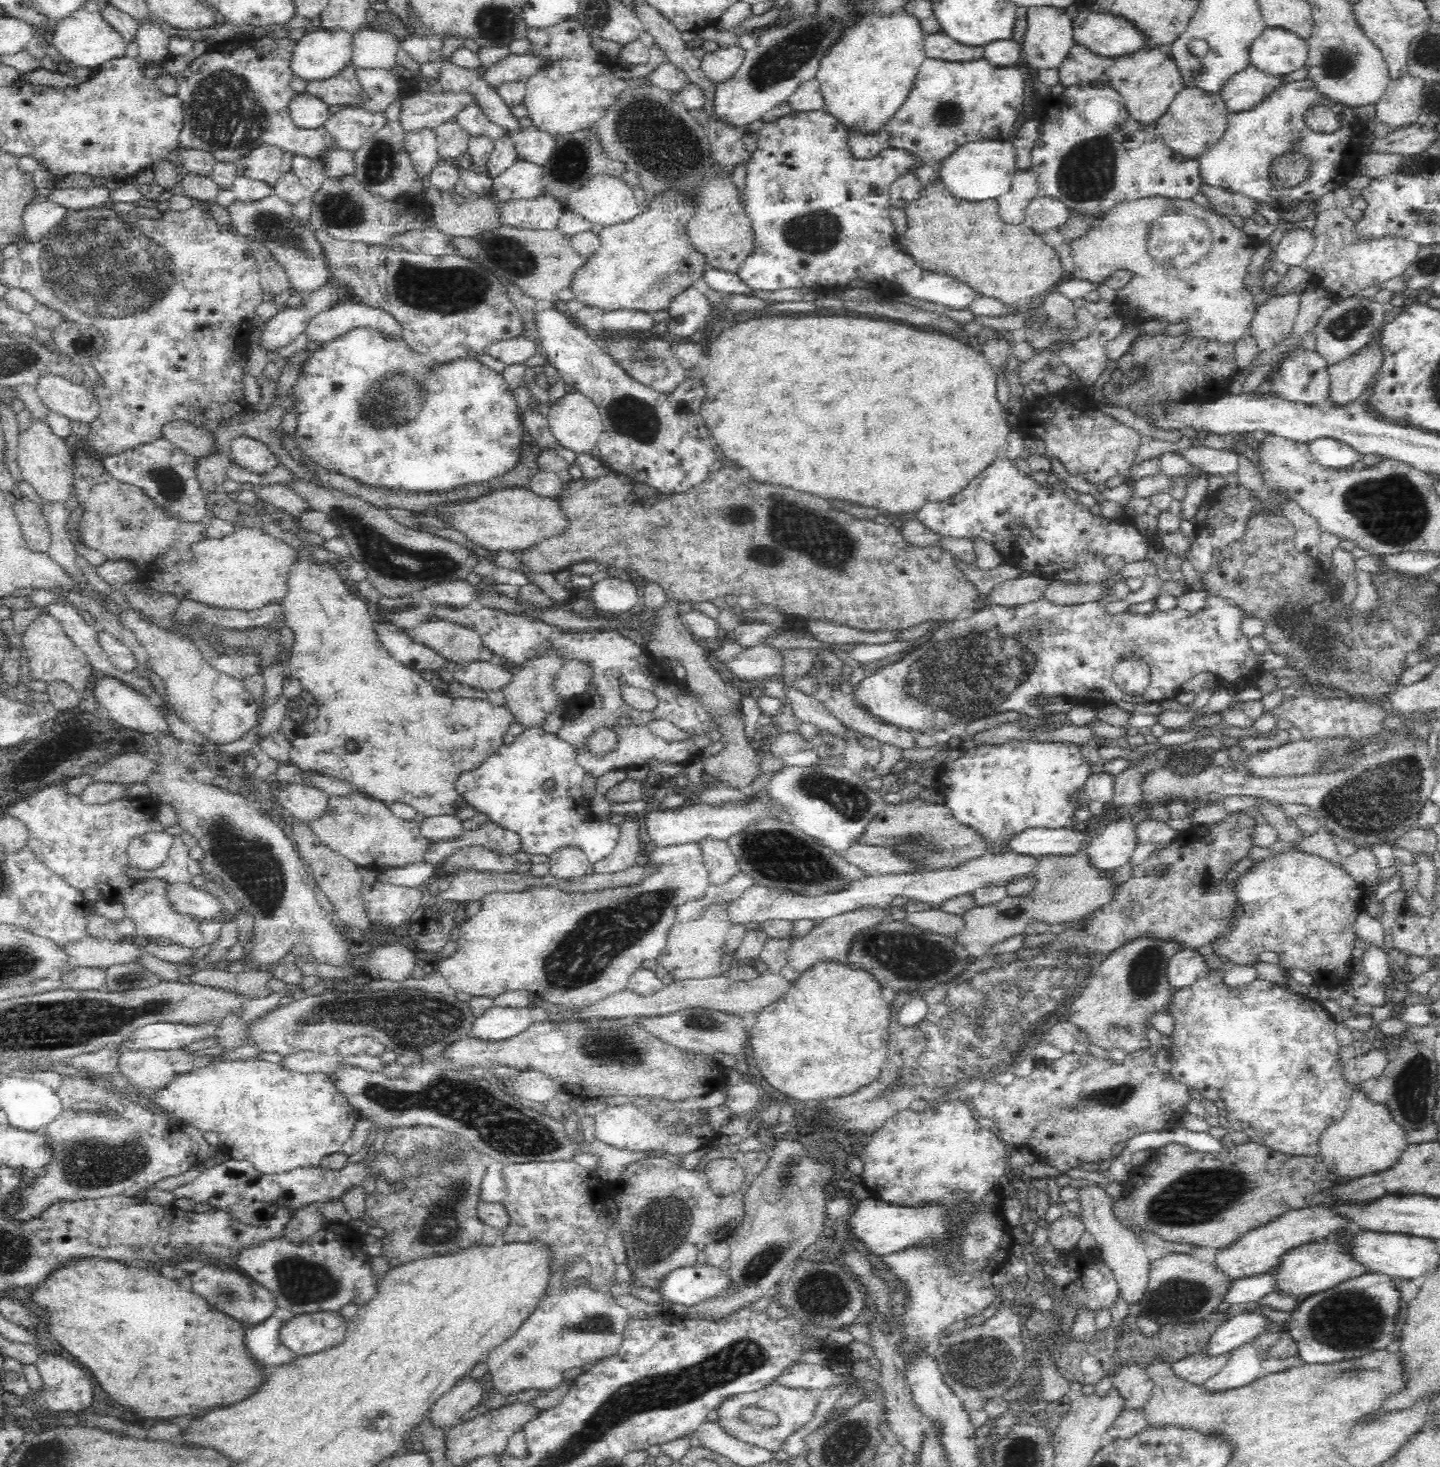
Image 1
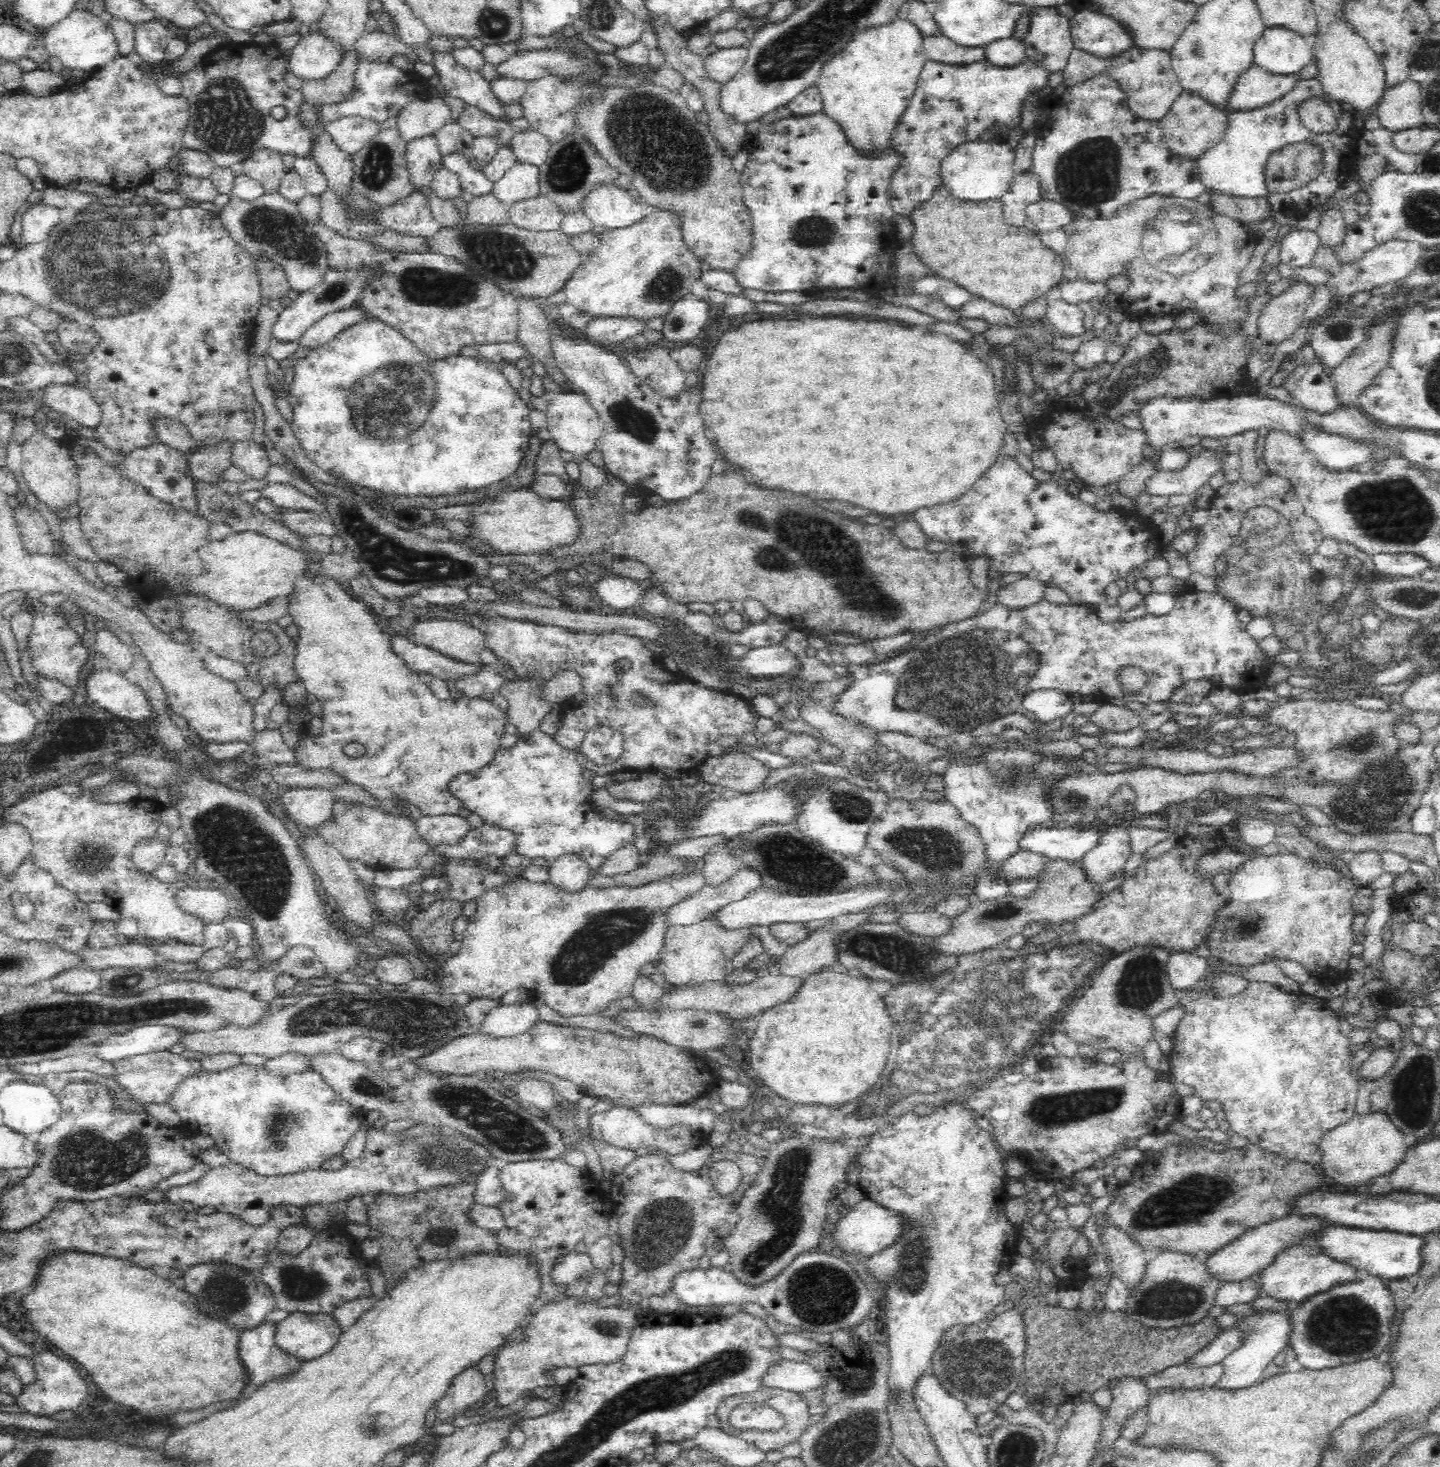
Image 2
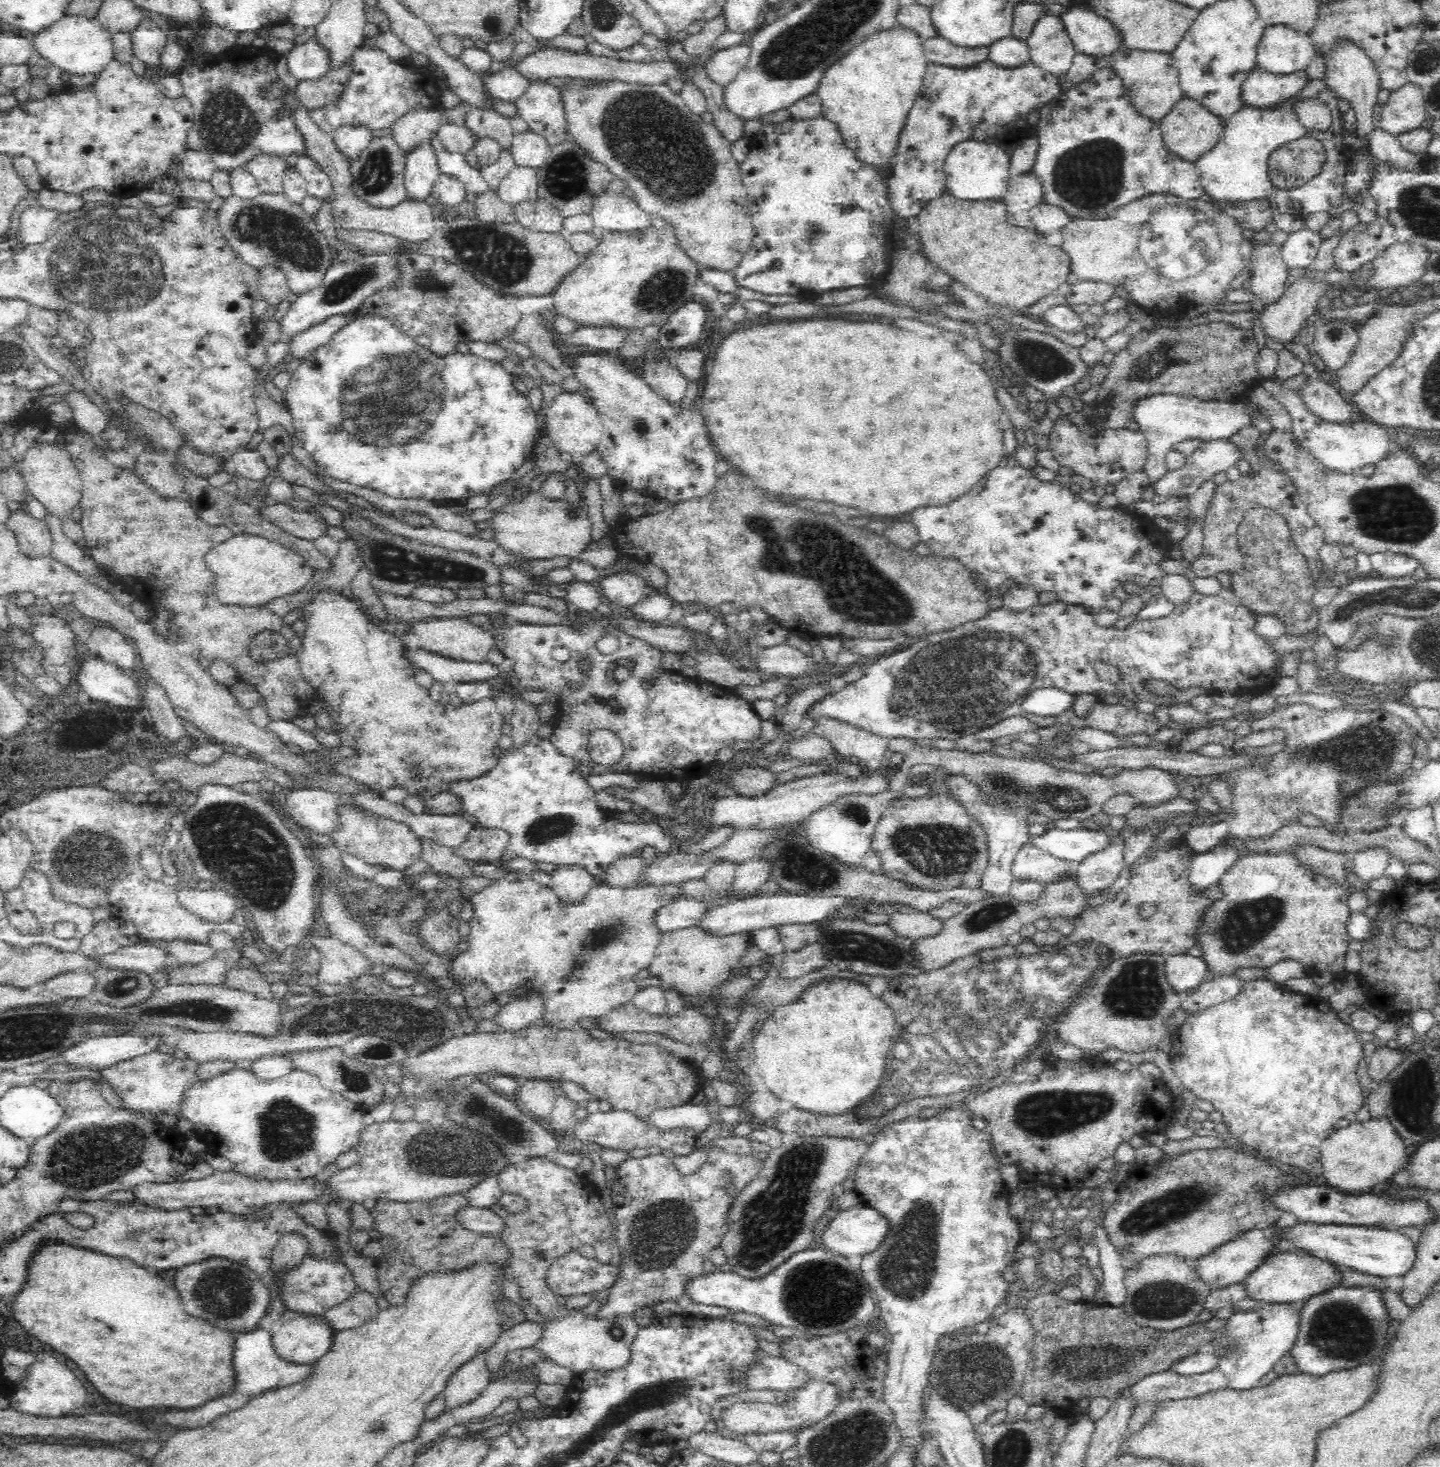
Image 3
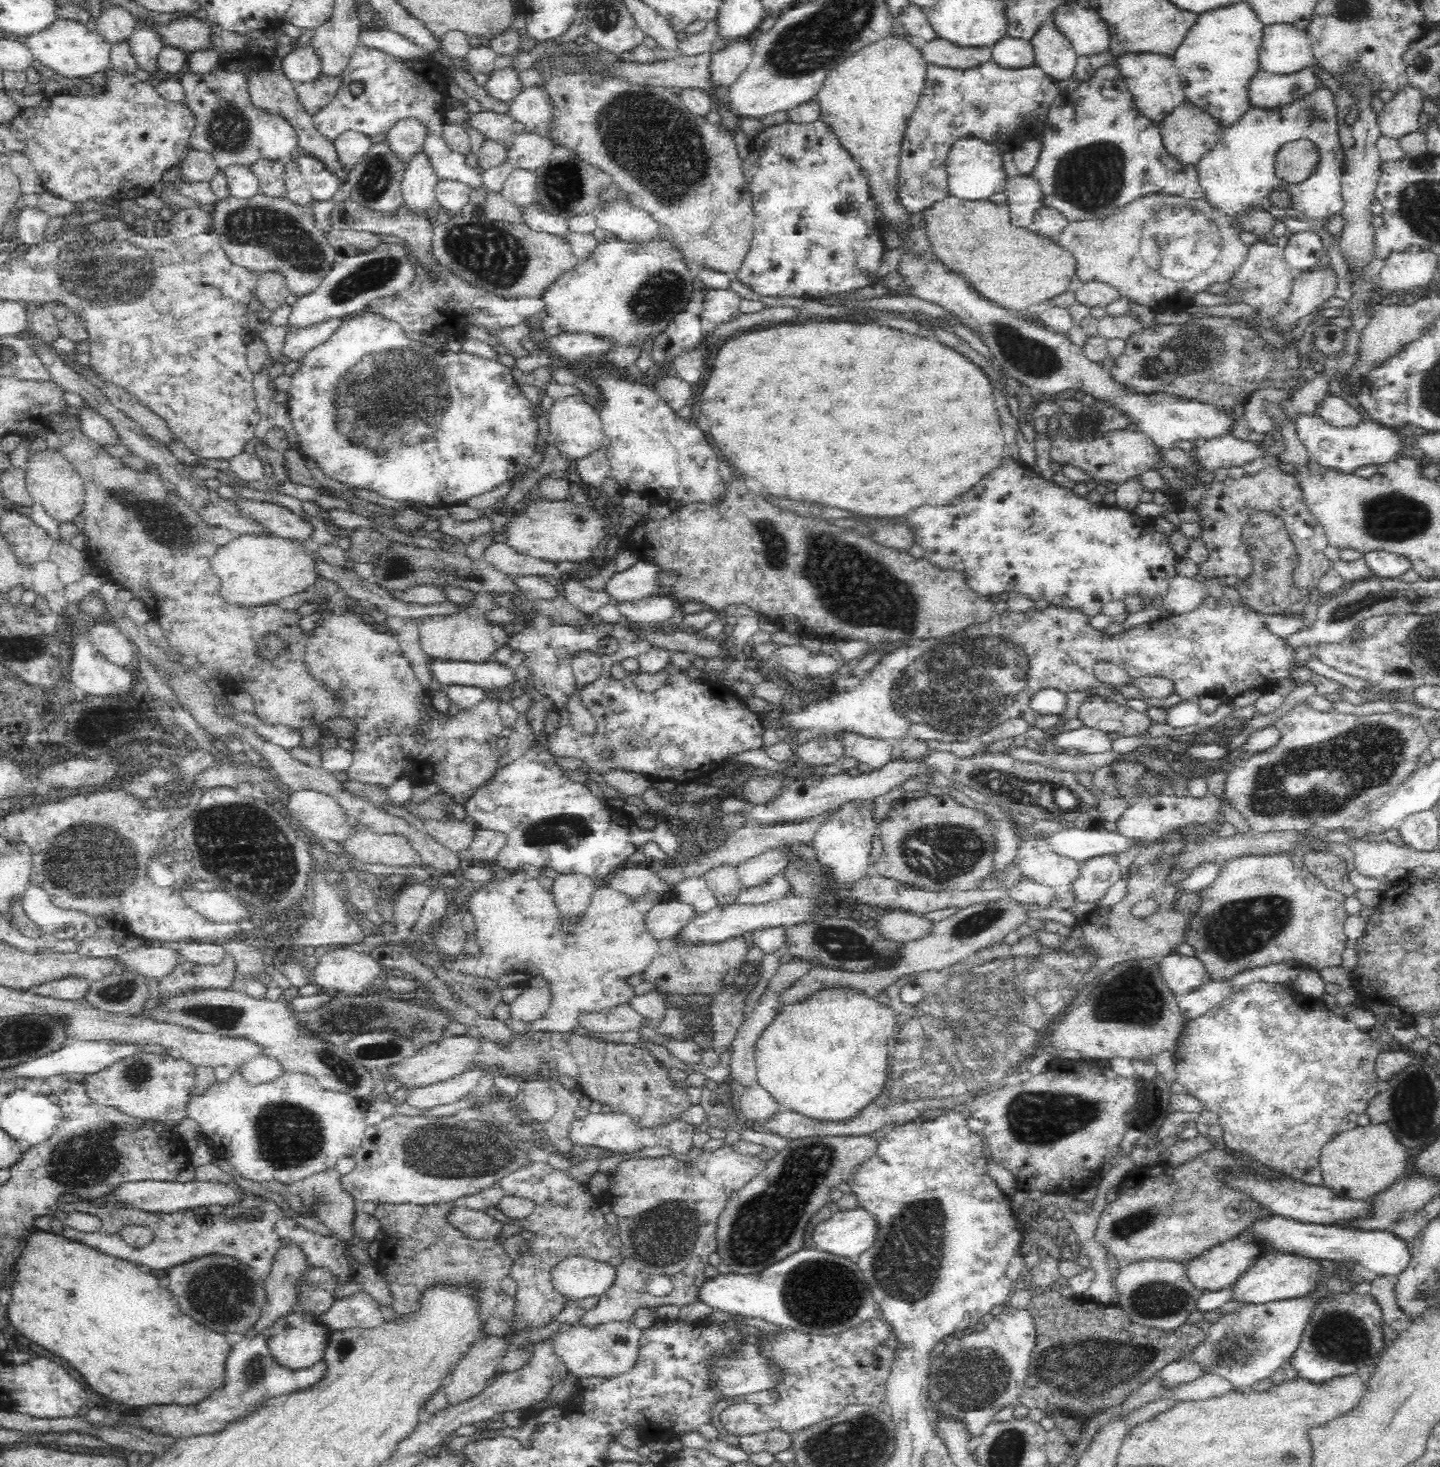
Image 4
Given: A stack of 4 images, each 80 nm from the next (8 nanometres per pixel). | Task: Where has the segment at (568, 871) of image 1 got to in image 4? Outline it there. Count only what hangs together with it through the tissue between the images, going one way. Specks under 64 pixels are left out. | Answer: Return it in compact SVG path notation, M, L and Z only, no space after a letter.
M580 872L557 873L551 889L556 907L568 918L576 918L588 908L591 892L598 884Z

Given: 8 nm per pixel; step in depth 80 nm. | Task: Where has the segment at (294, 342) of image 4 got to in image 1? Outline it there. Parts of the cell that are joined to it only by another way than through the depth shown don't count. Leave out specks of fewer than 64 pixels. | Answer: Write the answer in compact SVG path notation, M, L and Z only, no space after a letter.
M354 295L338 302L338 304L328 308L326 311L312 316L306 326L306 335L308 335L310 342L329 343L338 338L338 336L342 336L356 328L369 328L372 332L383 334L383 337L388 340L402 339L402 325L398 323L398 319L394 315L380 307L367 305L366 302Z

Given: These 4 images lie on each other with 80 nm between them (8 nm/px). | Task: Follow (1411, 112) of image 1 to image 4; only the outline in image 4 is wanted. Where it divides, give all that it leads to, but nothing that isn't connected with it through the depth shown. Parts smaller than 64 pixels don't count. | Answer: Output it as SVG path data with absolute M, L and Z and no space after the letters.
M1409 85L1396 92L1394 98L1377 113L1381 134L1399 139L1412 131L1421 130L1420 114L1424 104L1422 94L1418 88Z

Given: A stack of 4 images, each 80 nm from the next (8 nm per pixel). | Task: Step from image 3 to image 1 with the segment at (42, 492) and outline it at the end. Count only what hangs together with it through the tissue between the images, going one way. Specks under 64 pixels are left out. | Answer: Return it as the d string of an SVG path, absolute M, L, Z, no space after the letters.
M38 418L30 420L30 426L18 436L18 468L22 472L25 484L38 494L38 497L49 502L64 503L72 494L73 481L73 450L66 446L66 440L56 436L47 422Z

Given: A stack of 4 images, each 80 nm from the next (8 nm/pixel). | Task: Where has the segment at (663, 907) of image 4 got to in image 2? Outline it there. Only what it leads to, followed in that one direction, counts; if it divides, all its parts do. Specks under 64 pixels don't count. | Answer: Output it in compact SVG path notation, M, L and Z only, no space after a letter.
M741 868L735 872L726 882L718 886L704 885L702 890L690 894L690 897L669 911L669 926L690 926L724 906L742 900L754 889L762 887L761 878L754 870Z

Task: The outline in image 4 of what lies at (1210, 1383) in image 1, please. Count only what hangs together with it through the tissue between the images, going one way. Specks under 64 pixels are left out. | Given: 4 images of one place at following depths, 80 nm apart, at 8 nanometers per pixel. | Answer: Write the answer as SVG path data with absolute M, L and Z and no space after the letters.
M1330 1274L1333 1281L1331 1287L1320 1286L1312 1294L1304 1298L1267 1302L1266 1304L1248 1303L1244 1308L1223 1314L1206 1330L1206 1338L1186 1359L1194 1359L1204 1365L1204 1373L1214 1373L1226 1378L1234 1391L1249 1390L1252 1384L1268 1379L1271 1374L1290 1360L1300 1344L1301 1332L1306 1326L1315 1302L1330 1289L1353 1290L1336 1280L1336 1275Z

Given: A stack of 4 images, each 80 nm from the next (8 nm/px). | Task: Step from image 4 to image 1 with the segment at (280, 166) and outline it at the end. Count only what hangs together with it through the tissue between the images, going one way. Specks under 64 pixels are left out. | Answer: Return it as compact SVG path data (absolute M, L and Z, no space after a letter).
M269 144L257 146L235 162L237 176L264 181L273 188L283 175L280 171L282 154L284 151L280 146Z

